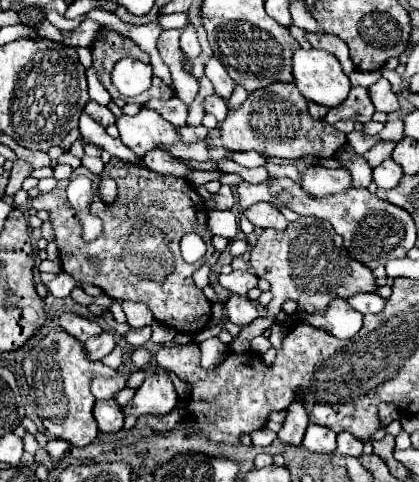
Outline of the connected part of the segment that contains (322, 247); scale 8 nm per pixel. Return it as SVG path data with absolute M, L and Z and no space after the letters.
M300 217L284 231L264 229L250 251L250 265L260 279L270 281L272 301L268 303L266 316L258 317L240 328L238 338L229 345L234 353L247 352L251 341L271 328L286 299L296 301L298 307L306 313L324 313L328 303L336 297L348 299L356 293L374 293L378 289L374 273L360 261L352 259L344 247L342 237L318 217Z

